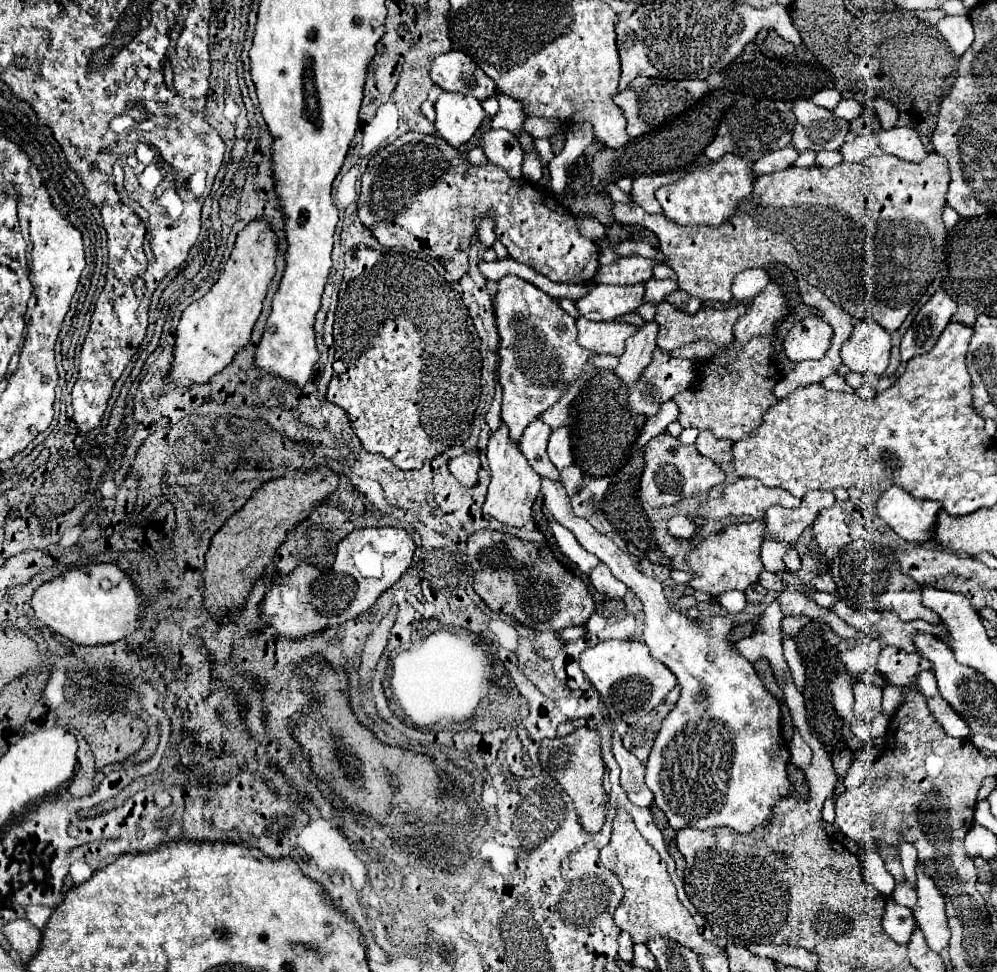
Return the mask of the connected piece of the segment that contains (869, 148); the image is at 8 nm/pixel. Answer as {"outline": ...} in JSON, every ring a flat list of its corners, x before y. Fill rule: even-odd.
{"outline":[[852,135,848,137,848,141,842,145,840,153,846,161,850,163,858,163,862,159,866,159,874,149,876,149,878,141,870,135]]}

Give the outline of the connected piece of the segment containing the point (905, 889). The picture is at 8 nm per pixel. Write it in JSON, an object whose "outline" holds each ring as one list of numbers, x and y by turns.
{"outline":[[902,883,894,889,894,901,904,907,914,907,916,905,916,889,912,889,908,883]]}

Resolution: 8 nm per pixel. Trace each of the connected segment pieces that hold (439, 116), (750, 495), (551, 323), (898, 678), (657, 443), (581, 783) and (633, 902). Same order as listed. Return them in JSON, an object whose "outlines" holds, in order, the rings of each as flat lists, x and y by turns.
{"outlines":[[[442,93,436,99,436,129,450,145,452,141,470,141,484,119,480,101,460,93]],[[740,479,724,489,720,499,708,499,700,509,702,517,726,519,730,515,750,515,762,519,766,509,772,505,798,507,800,499,780,487,766,487,758,479]],[[514,275,498,281,496,327,502,337,498,349,498,373,504,389,502,421,510,427,510,435,518,443,528,423,558,403,578,375,586,371,586,365,600,353,576,343,576,319,570,317,556,299]],[[884,647,878,659,878,671,894,685,908,685,920,671,930,667,932,663,920,653,906,653,898,647]],[[662,433,644,445,644,473,640,477,640,499,652,507,674,505,682,499,706,495,712,487,726,483,724,469,712,459,704,457,696,445,684,445,678,437]],[[580,727,566,737,544,739,540,743,540,763,546,767,546,773,550,773,574,799,582,827,586,831,600,831,608,805,608,793,604,789,604,777,608,769,602,759,600,733,590,727]],[[620,811,616,815,612,823,612,839,600,851,600,861,618,875,624,887,624,899,614,913,614,921,622,931,628,931,632,935,634,943,648,943,650,939,664,937,696,951,698,955,720,953,720,947,714,941,706,941,700,935,692,915,676,897,676,887,668,875,666,863,658,857,656,849,640,835,626,811]]]}

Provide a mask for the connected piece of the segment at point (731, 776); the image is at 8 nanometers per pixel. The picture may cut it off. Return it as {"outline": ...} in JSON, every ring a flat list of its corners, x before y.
{"outline":[[542,477,540,483,542,483,544,507,552,513,552,517,562,527,568,527,576,535,576,539,612,571,616,579,624,581,630,587,630,591,638,595,638,599,644,605,644,617,646,617,644,643,648,645,652,657,662,661,676,675,682,687,682,695,676,707,662,721,662,729,646,761,646,785,654,793,656,805,666,813,670,827,676,831,684,827,696,827,696,829,730,827,738,833,750,833,756,827,772,823,776,803,790,797,792,783,786,773,790,753,788,745,780,735,781,711,778,701,758,679,752,663,746,661,734,647,732,631,736,623,728,615,714,615,708,619,688,619,680,611,672,609,658,581,640,573,634,567,632,559,610,537,596,531,584,517,578,517,574,513,562,481]]}

